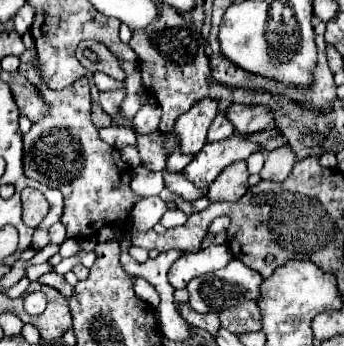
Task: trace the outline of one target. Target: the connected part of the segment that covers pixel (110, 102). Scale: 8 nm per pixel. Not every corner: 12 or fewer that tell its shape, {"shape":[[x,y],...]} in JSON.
{"shape":[[125,89],[99,93],[103,111],[115,123],[135,131],[133,121],[119,115]]}

